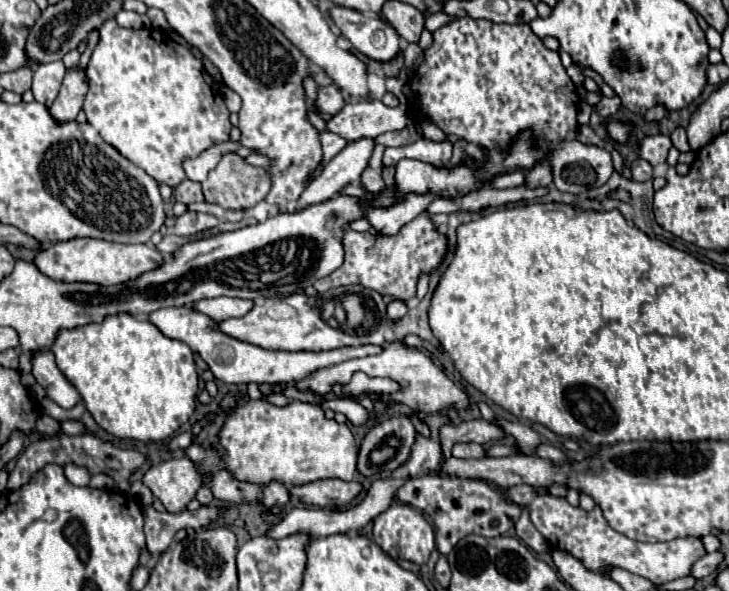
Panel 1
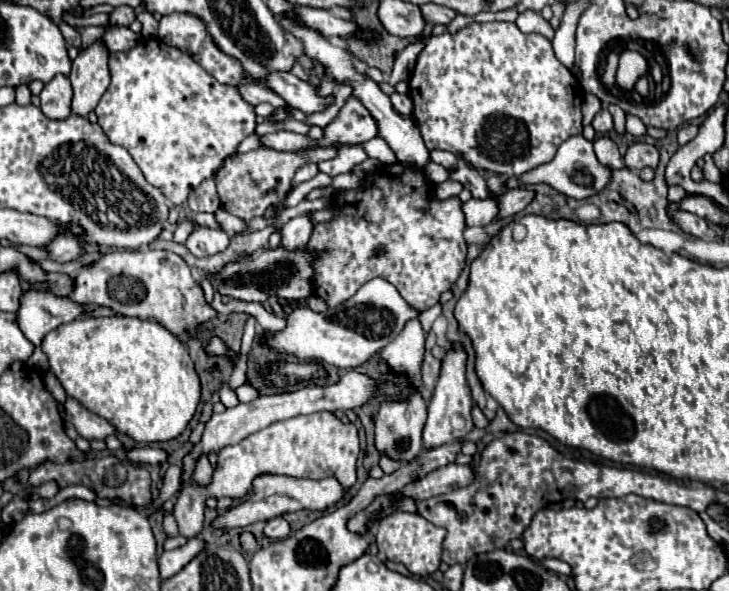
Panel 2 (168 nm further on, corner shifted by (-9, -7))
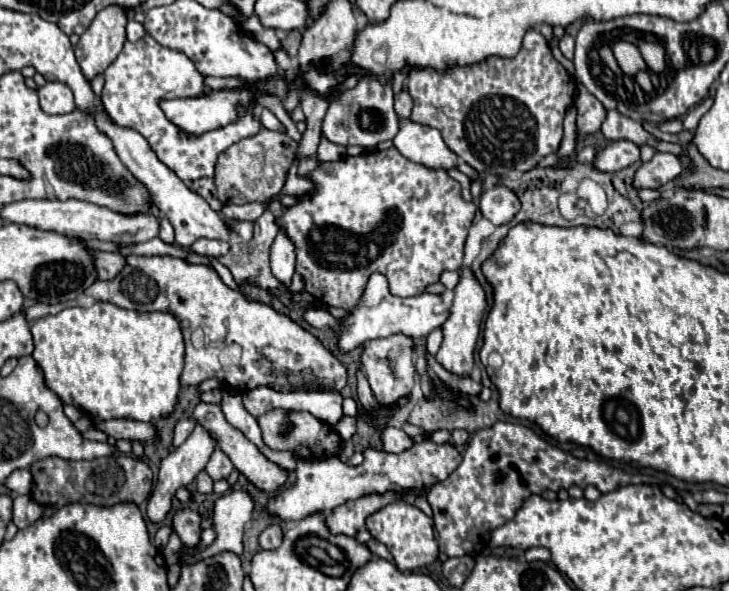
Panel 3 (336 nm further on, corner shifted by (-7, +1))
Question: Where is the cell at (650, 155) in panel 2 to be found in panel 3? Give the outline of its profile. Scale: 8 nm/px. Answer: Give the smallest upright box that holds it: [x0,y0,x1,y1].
[592,140,640,172]

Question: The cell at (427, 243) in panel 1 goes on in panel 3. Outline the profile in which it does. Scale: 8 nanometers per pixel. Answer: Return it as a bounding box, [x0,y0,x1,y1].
[276,148,478,310]

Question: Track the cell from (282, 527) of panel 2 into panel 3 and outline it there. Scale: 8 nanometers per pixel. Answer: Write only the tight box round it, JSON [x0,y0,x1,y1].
[260,524,282,550]

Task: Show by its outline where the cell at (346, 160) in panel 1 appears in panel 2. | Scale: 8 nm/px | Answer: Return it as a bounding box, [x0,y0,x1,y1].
[282,212,314,248]

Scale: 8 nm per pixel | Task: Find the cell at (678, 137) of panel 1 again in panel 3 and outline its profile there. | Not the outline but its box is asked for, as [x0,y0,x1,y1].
[684,96,712,132]

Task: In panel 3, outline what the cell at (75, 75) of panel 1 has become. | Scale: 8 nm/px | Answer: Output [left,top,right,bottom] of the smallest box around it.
[74,6,128,78]

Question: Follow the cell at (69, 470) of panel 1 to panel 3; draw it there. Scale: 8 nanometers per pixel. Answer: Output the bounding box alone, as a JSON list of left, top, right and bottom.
[4,470,32,494]

